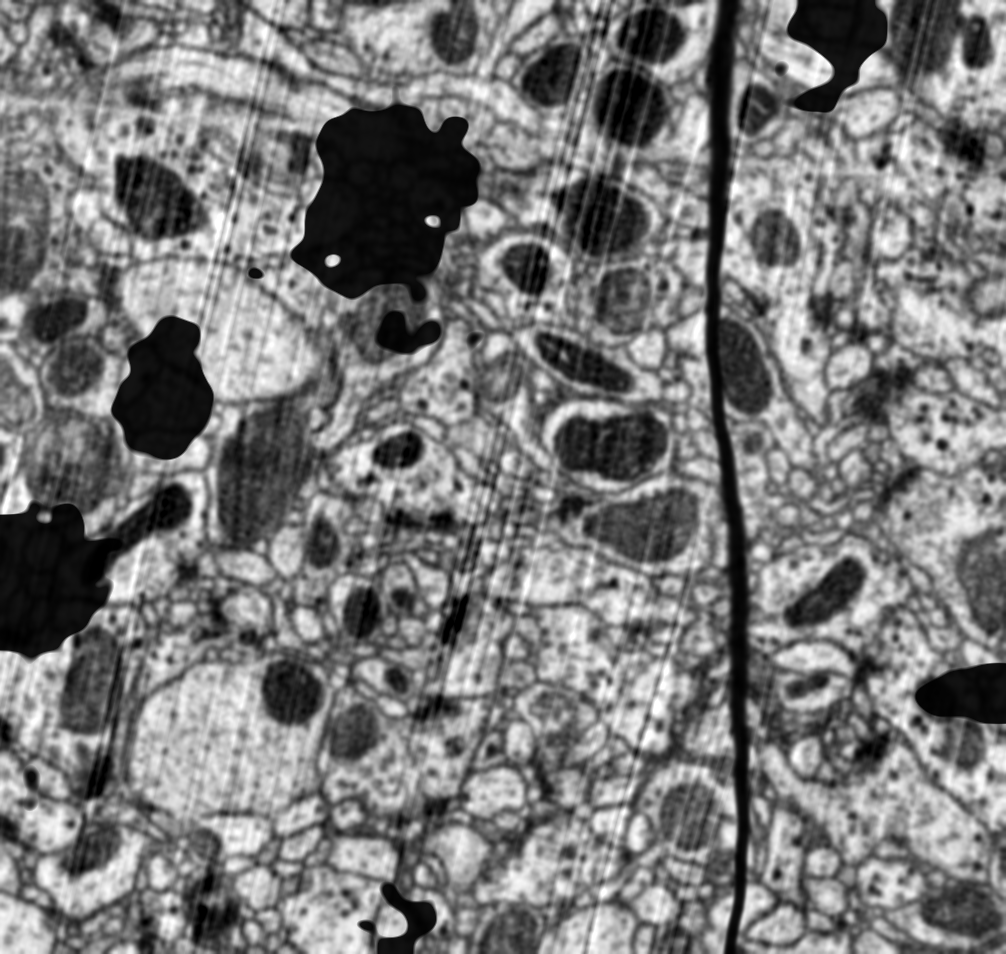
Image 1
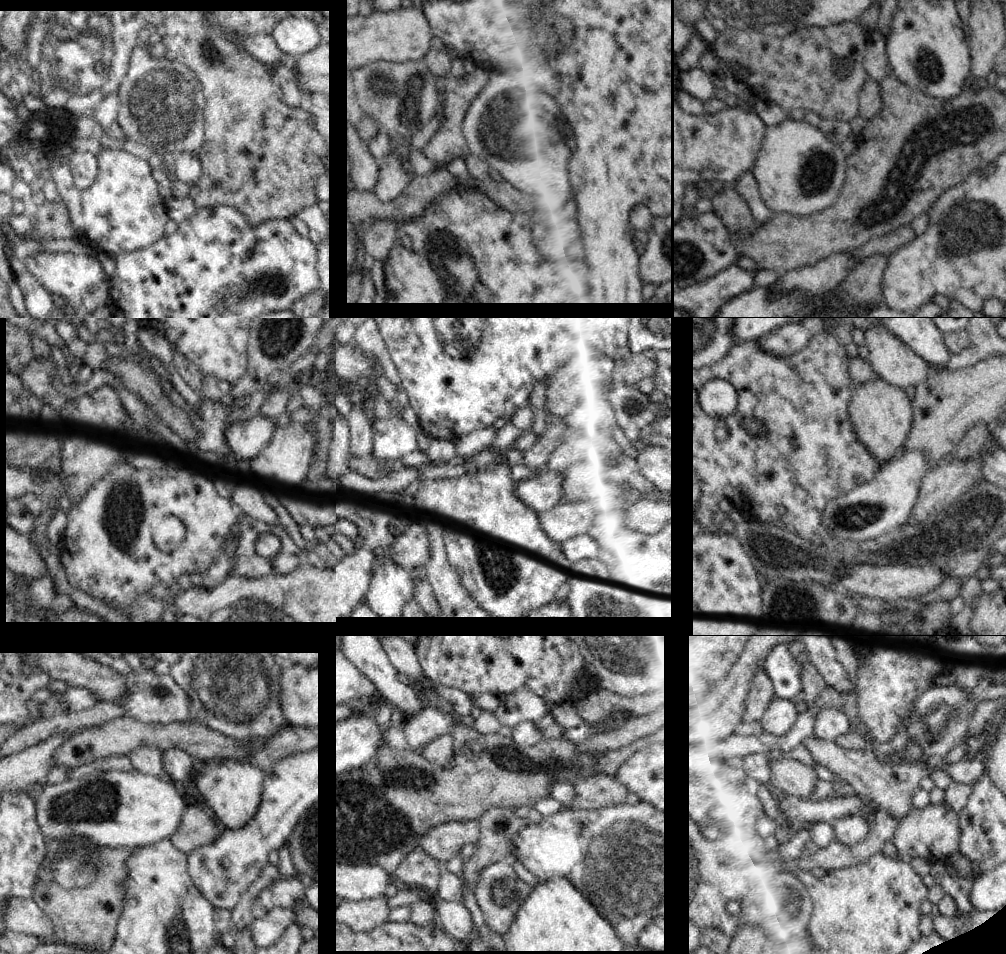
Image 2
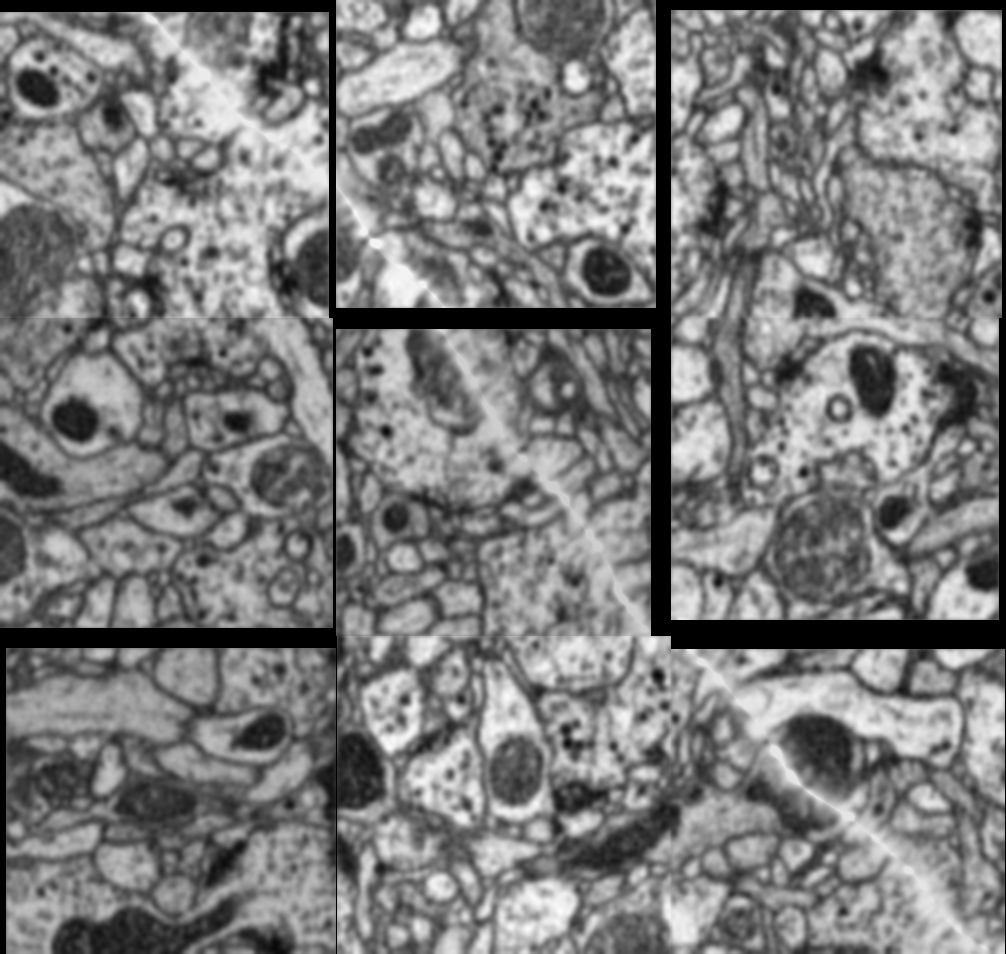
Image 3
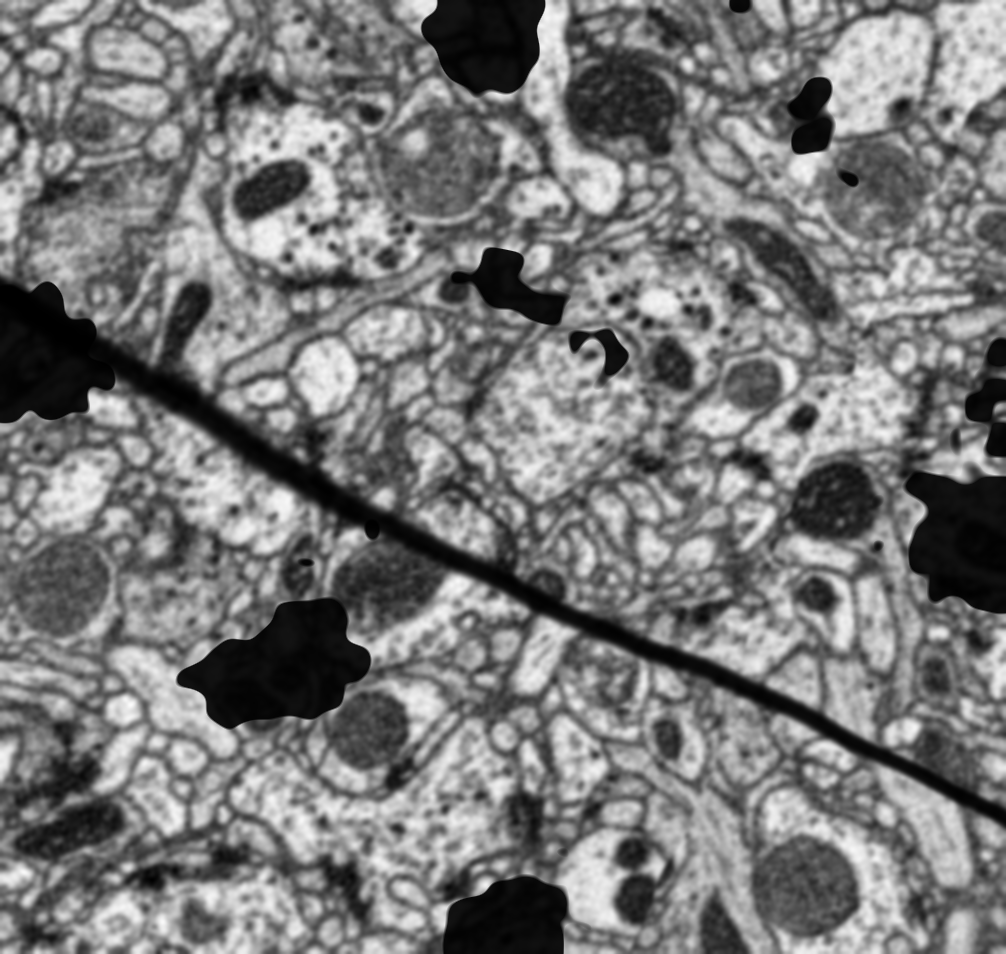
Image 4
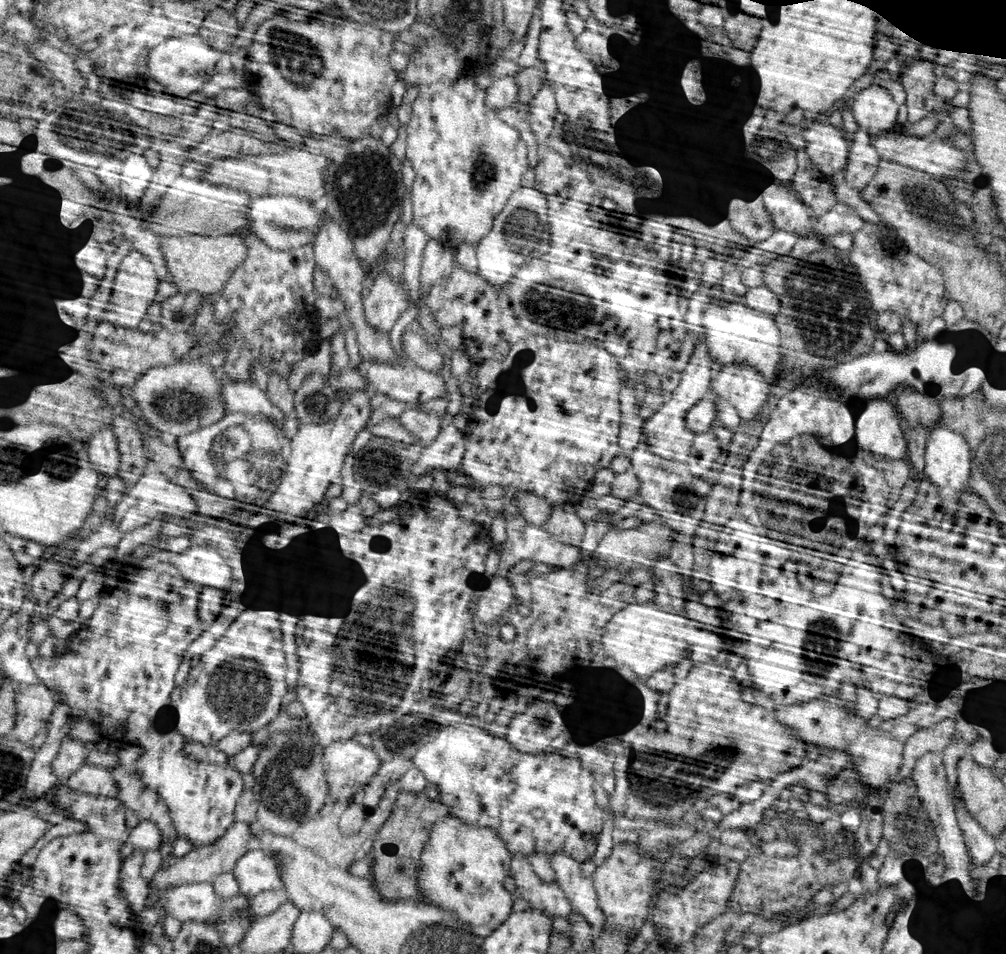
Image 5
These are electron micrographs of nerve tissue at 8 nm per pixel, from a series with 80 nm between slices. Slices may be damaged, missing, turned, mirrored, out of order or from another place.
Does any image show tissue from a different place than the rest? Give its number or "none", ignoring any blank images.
1

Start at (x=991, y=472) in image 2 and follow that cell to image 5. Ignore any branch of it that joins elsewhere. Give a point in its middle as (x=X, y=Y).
(x=135, y=174)

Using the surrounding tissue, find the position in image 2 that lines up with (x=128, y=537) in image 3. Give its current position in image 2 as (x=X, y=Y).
(x=839, y=299)

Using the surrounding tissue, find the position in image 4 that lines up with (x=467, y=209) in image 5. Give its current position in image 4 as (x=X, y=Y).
(x=786, y=438)

